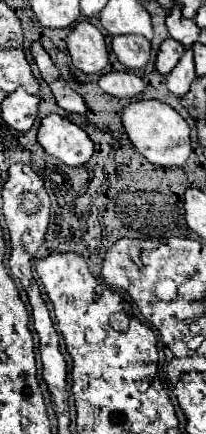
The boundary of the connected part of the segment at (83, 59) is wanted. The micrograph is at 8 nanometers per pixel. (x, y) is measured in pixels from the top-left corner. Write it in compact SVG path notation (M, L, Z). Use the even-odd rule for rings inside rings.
M89 21L77 23L67 37L71 63L83 73L99 73L109 63L109 53L101 31Z

